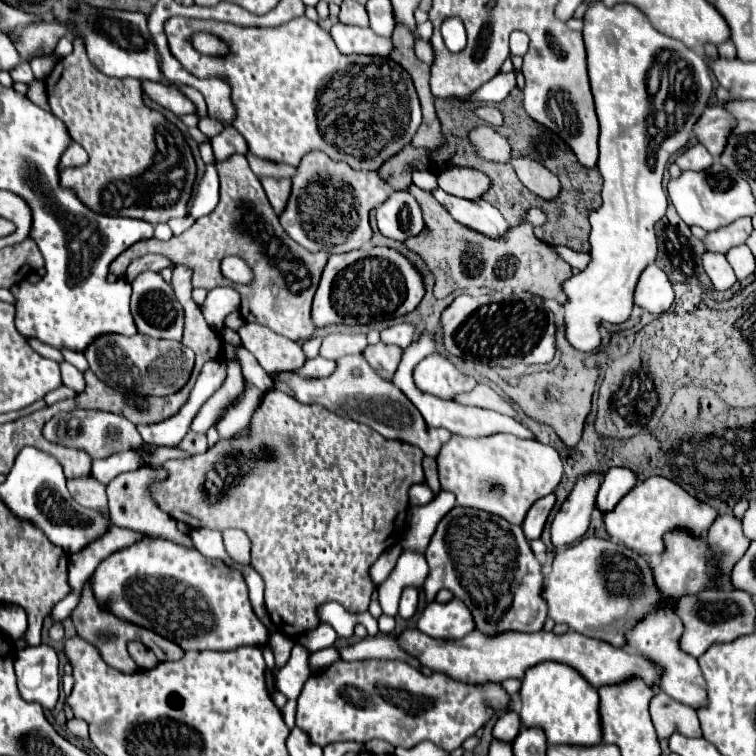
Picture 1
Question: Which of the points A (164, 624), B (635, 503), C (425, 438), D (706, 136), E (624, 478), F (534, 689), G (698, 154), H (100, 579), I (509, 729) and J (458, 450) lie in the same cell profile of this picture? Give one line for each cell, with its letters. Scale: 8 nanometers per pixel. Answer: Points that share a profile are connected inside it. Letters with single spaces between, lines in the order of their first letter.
A H
B
C
D
E
F
G
I
J

